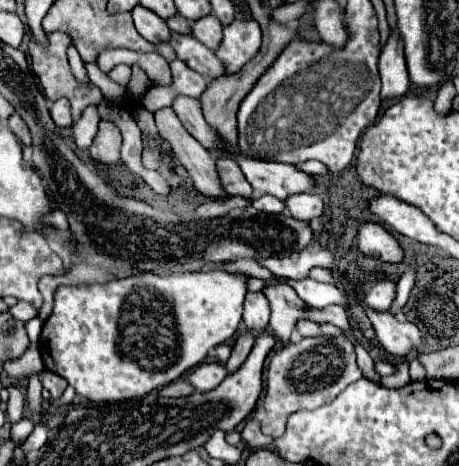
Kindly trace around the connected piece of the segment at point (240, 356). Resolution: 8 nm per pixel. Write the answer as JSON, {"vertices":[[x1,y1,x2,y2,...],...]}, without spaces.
{"vertices":[[243,334,243,336,237,338,237,342,235,342,235,346,233,346,233,352,231,352,231,358,229,358,227,364,225,364,225,368,227,368,229,374,235,372,235,370,239,370,239,366,241,366,241,364,245,362,245,358,249,356,253,342,255,342,255,336,253,336,253,334]]}

